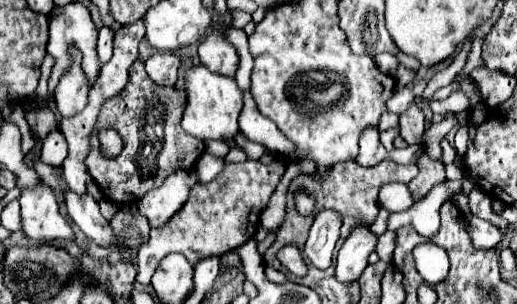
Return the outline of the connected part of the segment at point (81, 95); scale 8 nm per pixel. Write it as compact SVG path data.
M75 49L71 53L75 57L75 63L73 63L71 71L61 77L61 81L55 89L55 103L57 103L61 117L71 117L71 115L77 115L79 111L83 111L87 105L87 93L89 93L87 79L79 65L81 57Z

